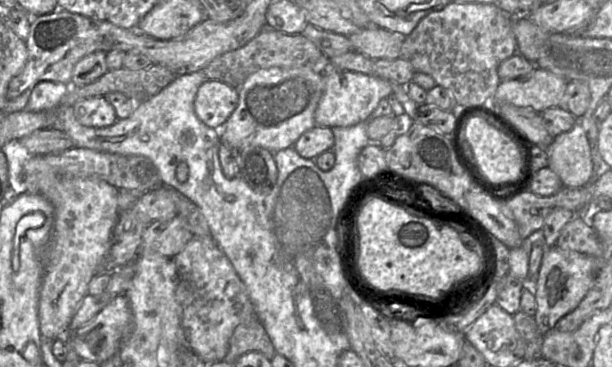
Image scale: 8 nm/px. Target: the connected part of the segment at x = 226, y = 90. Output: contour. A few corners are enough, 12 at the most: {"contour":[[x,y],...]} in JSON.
{"contour":[[217,80],[201,84],[197,117],[221,129],[239,100],[238,89]]}

